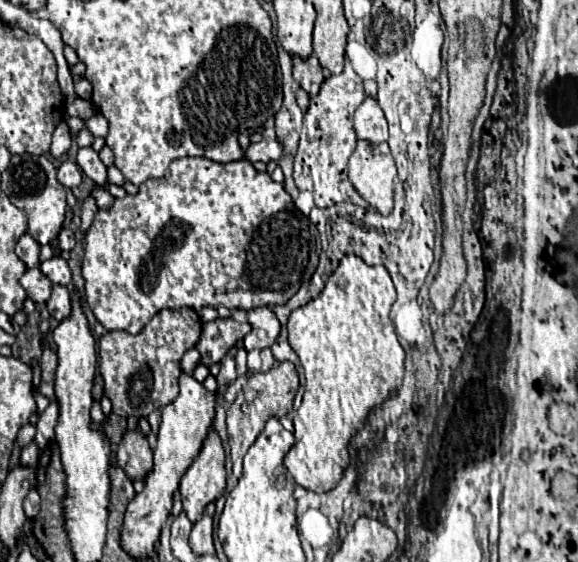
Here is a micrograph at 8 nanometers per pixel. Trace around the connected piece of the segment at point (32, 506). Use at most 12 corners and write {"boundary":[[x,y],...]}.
{"boundary":[[32,489],[24,499],[24,513],[34,519],[40,511],[40,495]]}

